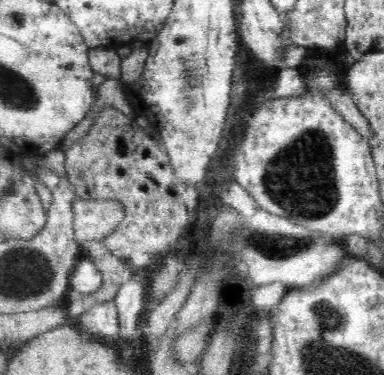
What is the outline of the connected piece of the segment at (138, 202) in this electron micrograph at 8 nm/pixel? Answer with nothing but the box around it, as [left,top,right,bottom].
[60,79,192,266]

